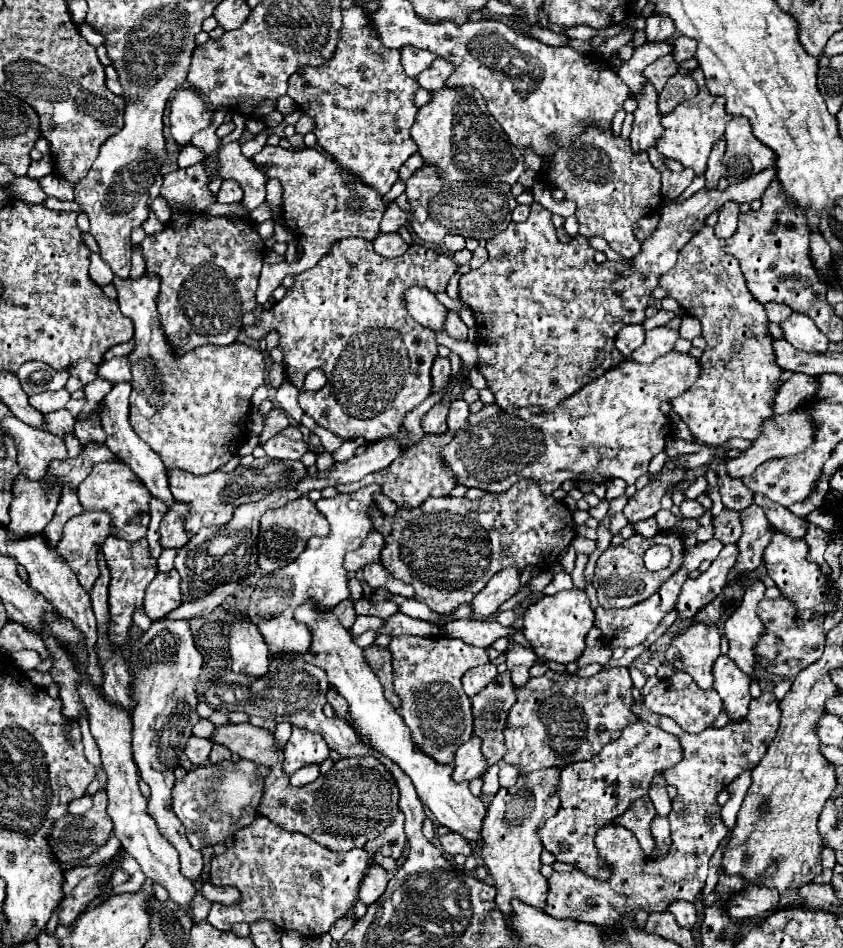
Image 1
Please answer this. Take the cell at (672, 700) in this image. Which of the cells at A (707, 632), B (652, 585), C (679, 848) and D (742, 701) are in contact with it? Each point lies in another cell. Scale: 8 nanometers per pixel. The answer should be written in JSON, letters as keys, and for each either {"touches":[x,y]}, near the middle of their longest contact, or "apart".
{"A":{"touches":[693,681]},"B":"apart","C":{"touches":[673,720]},"D":{"touches":[719,697]}}

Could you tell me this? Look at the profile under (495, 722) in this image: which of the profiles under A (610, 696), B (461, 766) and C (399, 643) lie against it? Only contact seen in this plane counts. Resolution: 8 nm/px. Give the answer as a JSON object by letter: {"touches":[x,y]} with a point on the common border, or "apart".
{"A":{"touches":[506,724]},"B":{"touches":[480,750]},"C":{"touches":[472,716]}}

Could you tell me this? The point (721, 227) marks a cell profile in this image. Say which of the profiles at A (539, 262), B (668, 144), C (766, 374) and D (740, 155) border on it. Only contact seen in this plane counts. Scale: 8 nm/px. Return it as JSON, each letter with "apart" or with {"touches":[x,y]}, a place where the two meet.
{"A":{"touches":[729,201]},"B":"apart","C":{"touches":[716,236]},"D":"apart"}

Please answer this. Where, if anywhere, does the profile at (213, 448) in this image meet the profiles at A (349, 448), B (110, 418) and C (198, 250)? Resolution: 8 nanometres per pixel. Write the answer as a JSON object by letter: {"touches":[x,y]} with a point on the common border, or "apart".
{"A":"apart","B":{"touches":[143,440]},"C":{"touches":[164,335]}}

